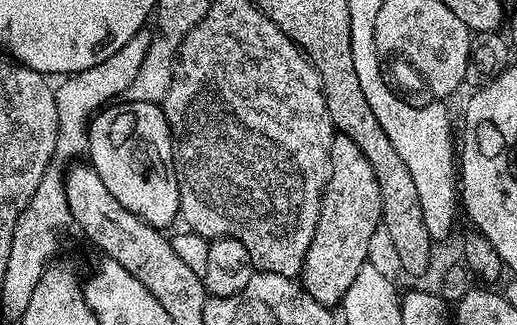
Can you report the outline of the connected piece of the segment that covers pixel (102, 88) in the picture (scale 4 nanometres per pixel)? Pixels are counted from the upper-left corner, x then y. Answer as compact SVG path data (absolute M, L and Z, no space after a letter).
M148 29L140 30L112 56L106 57L100 64L96 64L84 72L69 74L63 80L65 83L61 87L55 88L58 123L64 123L64 131L68 131L68 135L80 135L80 115L84 115L84 111L88 111L88 107L99 112L105 105L119 100L123 96L120 94L133 86L135 80L139 78L140 72L149 62L148 50L152 47L152 35L148 31Z

